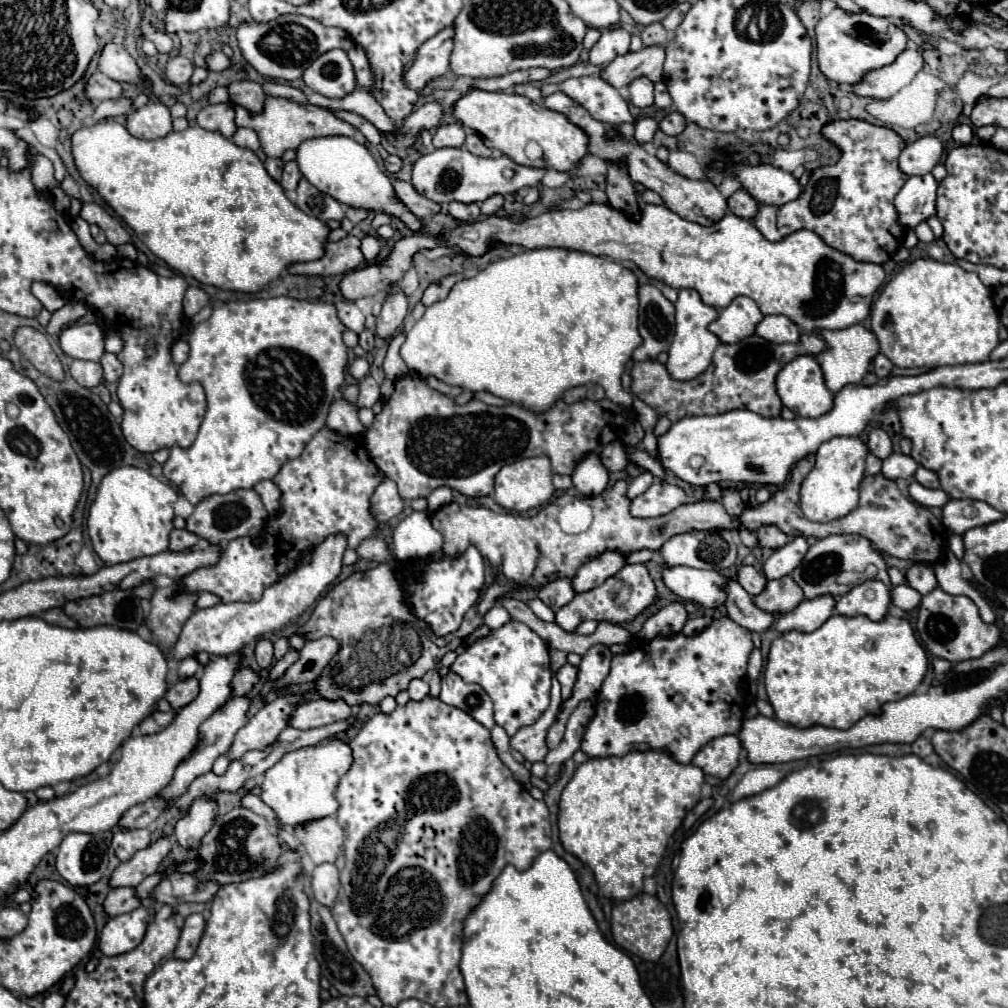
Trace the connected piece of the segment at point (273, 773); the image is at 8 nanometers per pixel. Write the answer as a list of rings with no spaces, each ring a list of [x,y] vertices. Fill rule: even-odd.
[[[329,740],[317,746],[309,746],[305,750],[289,752],[273,768],[265,772],[265,780],[261,784],[261,800],[273,808],[281,824],[289,824],[289,826],[295,826],[297,822],[307,822],[309,818],[333,816],[337,812],[337,800],[333,798],[333,790],[337,788],[339,778],[349,770],[351,762],[353,762],[353,756],[351,756],[349,744],[339,742],[339,740]]]

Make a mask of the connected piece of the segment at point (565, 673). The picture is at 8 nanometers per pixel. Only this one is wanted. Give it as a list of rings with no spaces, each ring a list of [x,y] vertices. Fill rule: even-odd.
[[[565,664],[565,666],[557,672],[557,680],[561,682],[561,694],[563,694],[563,700],[569,698],[571,688],[573,688],[573,682],[577,680],[577,668],[573,668],[571,664]]]

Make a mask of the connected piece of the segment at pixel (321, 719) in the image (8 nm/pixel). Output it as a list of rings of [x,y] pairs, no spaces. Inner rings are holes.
[[[309,700],[299,704],[291,714],[289,714],[289,726],[297,730],[311,730],[317,726],[325,726],[337,720],[343,720],[351,716],[353,708],[347,706],[343,700],[329,702],[329,700]]]

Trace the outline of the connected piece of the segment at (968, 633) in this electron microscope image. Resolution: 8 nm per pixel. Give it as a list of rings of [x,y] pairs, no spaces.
[[[933,590],[923,596],[915,628],[931,656],[949,662],[979,658],[981,654],[989,652],[1001,638],[999,628],[995,624],[985,624],[977,614],[977,606],[967,596],[951,596],[943,590]]]

